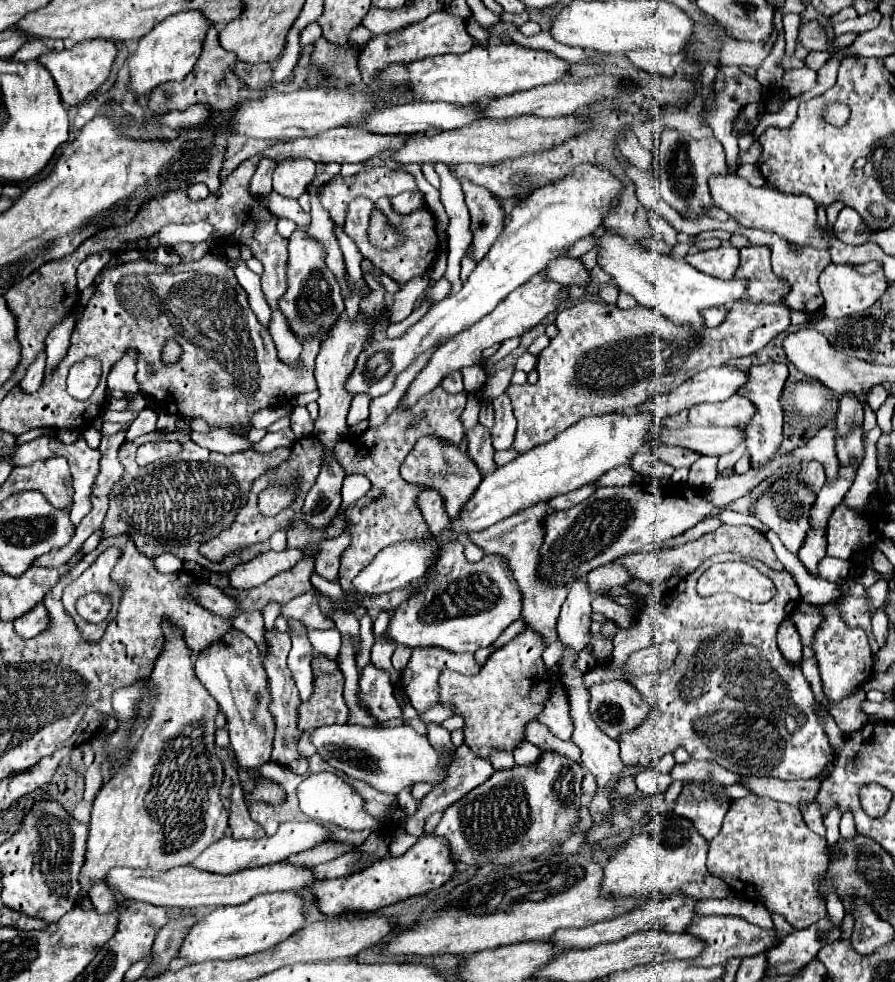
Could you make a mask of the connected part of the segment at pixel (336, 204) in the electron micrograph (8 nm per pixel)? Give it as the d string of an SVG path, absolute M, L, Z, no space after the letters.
M374 167L374 169L366 169L354 177L334 177L320 194L320 201L323 207L326 207L330 213L332 213L332 219L336 221L338 227L344 227L344 217L346 217L346 209L350 205L352 199L356 197L366 197L370 201L376 201L380 197L394 197L398 193L404 193L404 191L418 191L416 187L416 181L410 173L406 171L392 171L392 169L384 169L384 167Z

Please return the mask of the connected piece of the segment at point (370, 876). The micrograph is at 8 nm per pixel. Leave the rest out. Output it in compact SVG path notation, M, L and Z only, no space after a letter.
M422 835L418 839L418 845L406 851L402 857L386 855L384 859L370 865L370 869L340 879L316 881L316 885L308 885L308 891L314 897L318 911L326 917L338 917L344 913L370 913L408 897L438 889L454 875L454 871L456 865L450 861L448 843L438 835Z

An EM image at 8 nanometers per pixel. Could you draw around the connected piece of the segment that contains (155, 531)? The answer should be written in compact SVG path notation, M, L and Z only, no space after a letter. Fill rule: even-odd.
M152 433L138 437L132 443L124 443L118 451L120 461L126 471L118 485L114 485L110 495L110 509L104 519L104 537L128 533L134 537L134 543L140 553L146 557L154 557L160 553L172 553L182 561L192 559L204 569L228 575L236 565L246 563L248 557L228 557L224 563L212 563L198 553L198 547L208 539L220 535L220 531L228 529L238 511L246 505L252 483L270 469L276 469L282 461L286 461L292 453L292 447L278 447L270 453L260 451L244 451L234 455L220 455L208 449L198 447L186 435L176 433ZM154 439L178 439L182 443L182 451L178 455L166 457L160 463L152 463L148 467L140 467L136 463L136 449Z

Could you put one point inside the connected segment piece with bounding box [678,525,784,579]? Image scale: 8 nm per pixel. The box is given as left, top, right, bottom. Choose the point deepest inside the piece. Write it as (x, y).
(742, 539)

